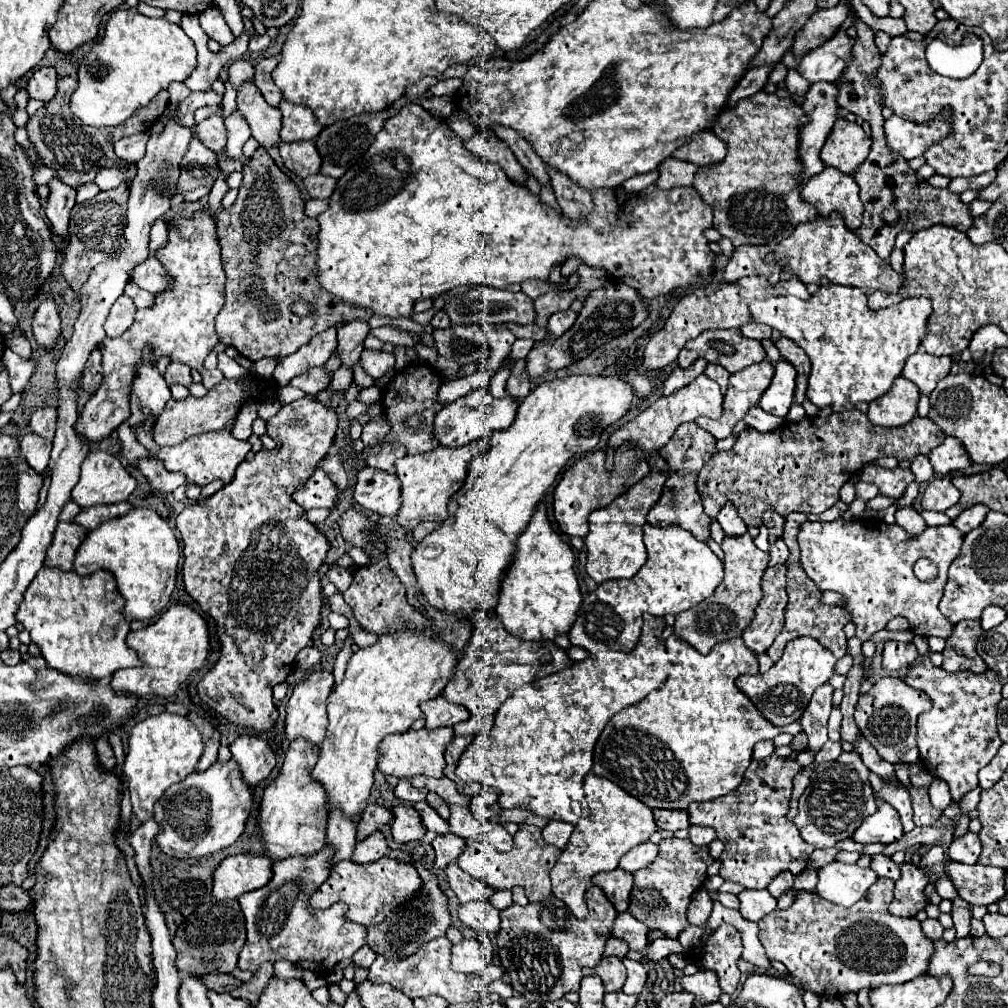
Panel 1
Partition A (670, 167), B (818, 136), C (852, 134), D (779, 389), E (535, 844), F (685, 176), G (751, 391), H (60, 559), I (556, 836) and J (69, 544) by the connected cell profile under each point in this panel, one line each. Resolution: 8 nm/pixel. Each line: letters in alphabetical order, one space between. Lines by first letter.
A F
B
C
D
E
G
H J
I

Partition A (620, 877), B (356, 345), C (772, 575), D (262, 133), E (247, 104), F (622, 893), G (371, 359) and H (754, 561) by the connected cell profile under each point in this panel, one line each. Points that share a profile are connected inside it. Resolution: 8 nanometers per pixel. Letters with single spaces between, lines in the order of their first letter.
A F
B
C
D E
G
H

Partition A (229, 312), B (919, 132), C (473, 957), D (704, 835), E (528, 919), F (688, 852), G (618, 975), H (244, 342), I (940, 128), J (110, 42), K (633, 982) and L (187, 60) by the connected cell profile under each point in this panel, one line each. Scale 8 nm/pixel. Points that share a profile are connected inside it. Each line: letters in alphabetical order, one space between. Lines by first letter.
A H
B I
C
D
E
F
G
J L
K

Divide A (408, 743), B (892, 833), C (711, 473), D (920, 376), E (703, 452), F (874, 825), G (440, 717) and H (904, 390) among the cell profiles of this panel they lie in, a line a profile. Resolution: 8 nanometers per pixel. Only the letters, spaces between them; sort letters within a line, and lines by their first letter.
A
B F
C
D
E
G
H

